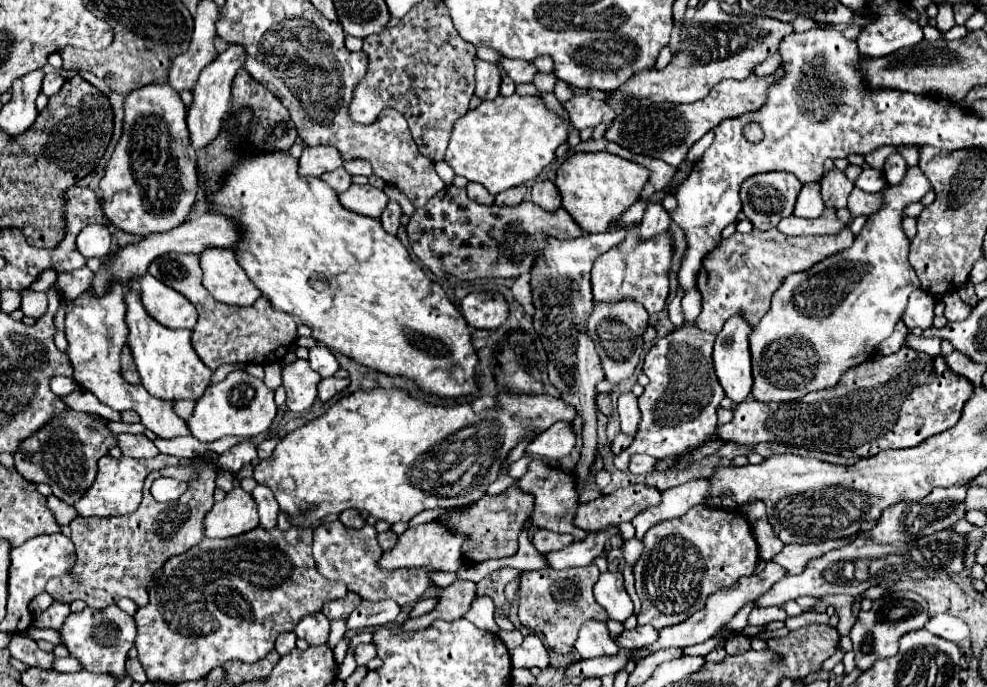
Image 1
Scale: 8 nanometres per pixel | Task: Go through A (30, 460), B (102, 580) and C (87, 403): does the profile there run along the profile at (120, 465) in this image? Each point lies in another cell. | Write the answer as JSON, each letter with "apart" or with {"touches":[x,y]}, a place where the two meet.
{"A":{"touches":[93,480]},"B":{"touches":[142,492]},"C":"apart"}

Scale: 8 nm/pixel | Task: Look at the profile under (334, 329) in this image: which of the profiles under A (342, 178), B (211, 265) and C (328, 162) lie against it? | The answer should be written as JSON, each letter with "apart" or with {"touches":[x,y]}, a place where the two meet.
{"A":{"touches":[329,186]},"B":{"touches":[245,272]},"C":{"touches":[304,175]}}

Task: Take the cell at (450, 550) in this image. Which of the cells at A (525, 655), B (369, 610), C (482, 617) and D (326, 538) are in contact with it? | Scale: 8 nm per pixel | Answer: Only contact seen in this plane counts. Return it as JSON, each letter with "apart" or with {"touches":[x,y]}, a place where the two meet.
{"A":"apart","B":"apart","C":"apart","D":{"touches":[400,568]}}

